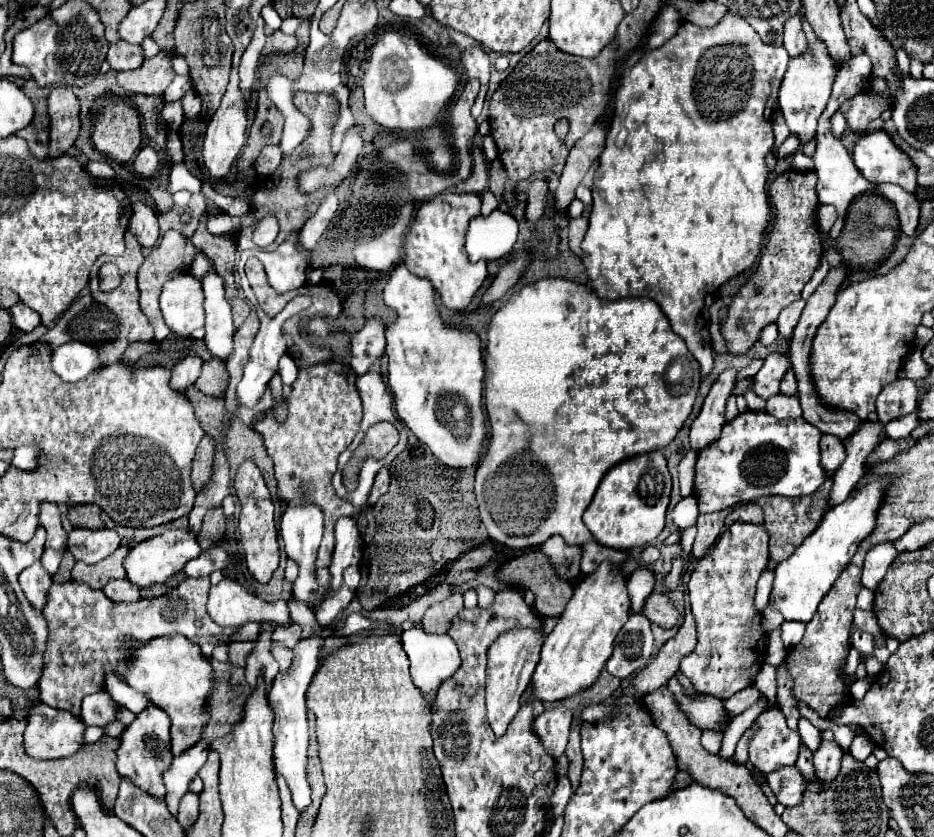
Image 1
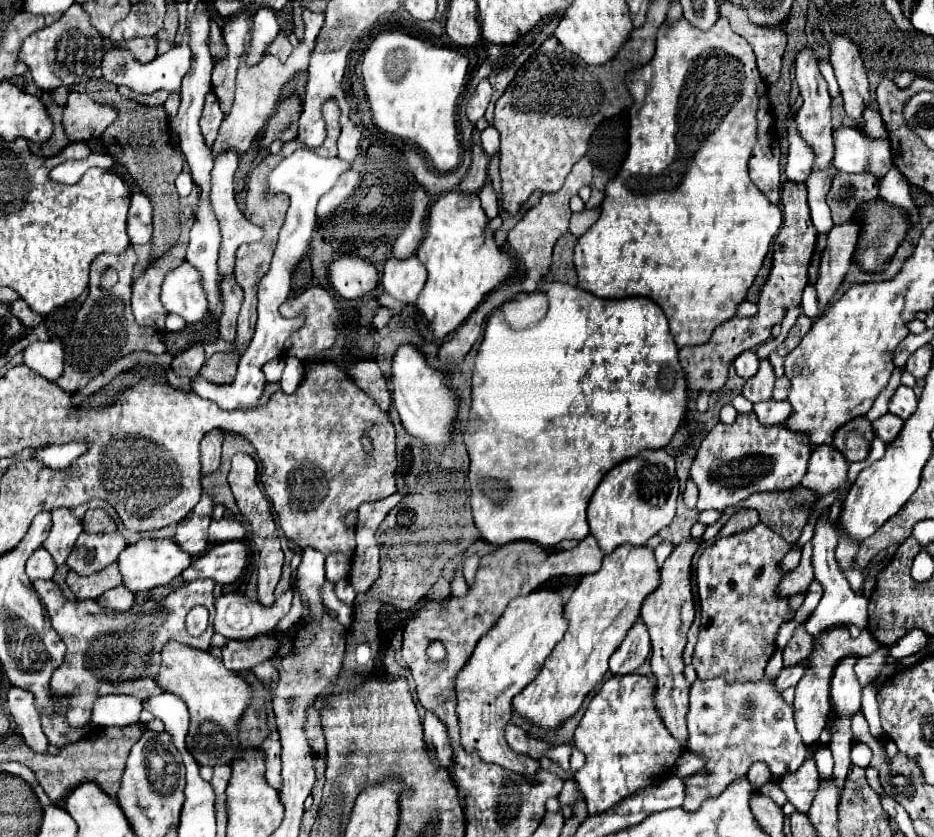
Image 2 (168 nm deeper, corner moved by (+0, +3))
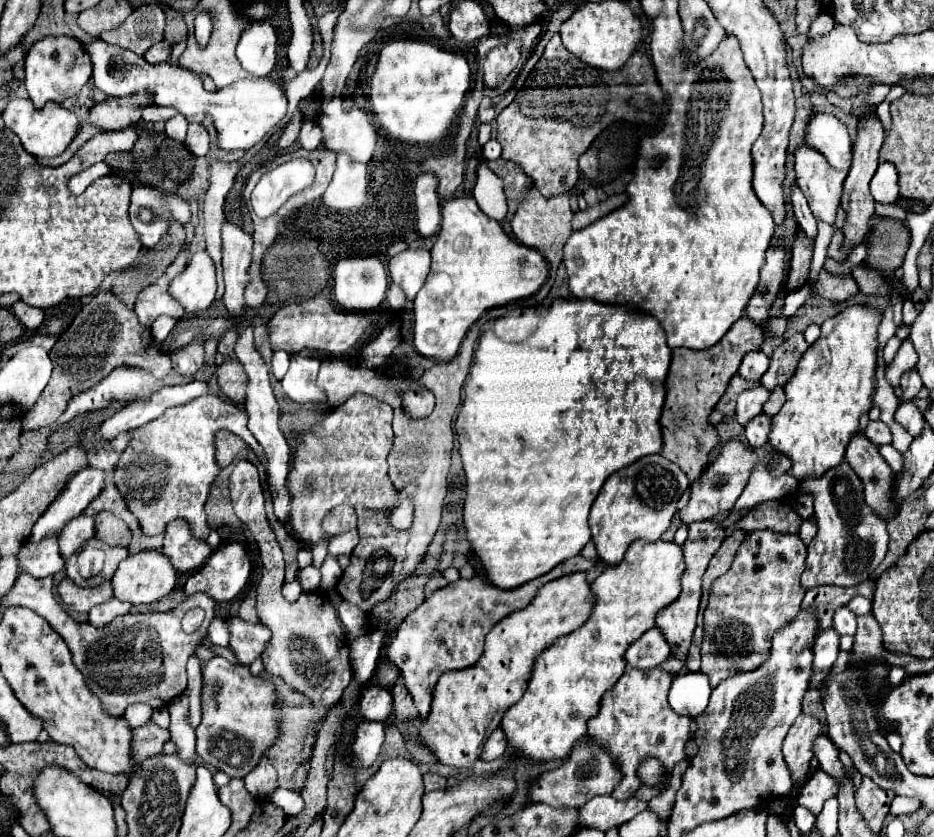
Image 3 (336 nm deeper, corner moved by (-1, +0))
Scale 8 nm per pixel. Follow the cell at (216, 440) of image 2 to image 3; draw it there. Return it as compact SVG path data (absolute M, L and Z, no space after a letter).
M227 430L217 432L215 446L217 446L217 464L221 468L229 466L247 448L247 444L241 438L237 438L233 432L227 432Z

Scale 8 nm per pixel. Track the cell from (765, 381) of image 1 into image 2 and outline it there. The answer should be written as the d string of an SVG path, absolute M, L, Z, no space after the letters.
M762 361L758 373L756 373L754 377L750 377L750 379L744 383L742 395L744 395L748 401L752 401L752 403L768 401L768 399L772 399L774 381L776 381L774 367L772 367L768 361Z

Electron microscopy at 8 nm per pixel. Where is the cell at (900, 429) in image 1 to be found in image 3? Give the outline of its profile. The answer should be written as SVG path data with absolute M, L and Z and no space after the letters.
M869 422L867 428L865 428L865 436L869 436L869 440L877 446L883 446L883 444L891 444L891 430L881 422Z

